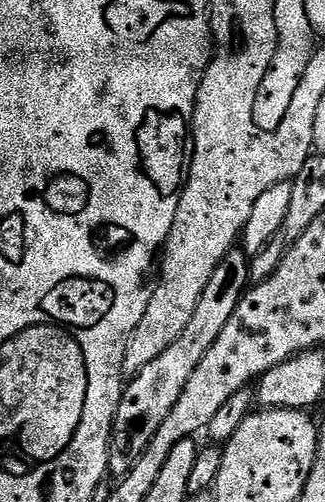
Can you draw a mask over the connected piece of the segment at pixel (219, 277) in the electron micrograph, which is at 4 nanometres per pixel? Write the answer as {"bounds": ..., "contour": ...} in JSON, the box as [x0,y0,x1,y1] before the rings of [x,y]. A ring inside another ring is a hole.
{"bounds":[108,250,250,478],"contour":[[[232,250],[212,270],[212,278],[208,278],[208,286],[204,286],[204,294],[200,294],[200,302],[196,302],[196,311],[192,313],[188,327],[182,331],[180,338],[160,354],[160,358],[155,358],[153,362],[148,362],[144,370],[140,370],[136,375],[129,377],[128,383],[122,389],[122,397],[118,403],[118,409],[114,415],[114,430],[110,434],[110,463],[108,472],[111,477],[121,478],[136,466],[140,454],[152,442],[152,434],[160,430],[160,422],[172,414],[172,406],[176,406],[176,401],[180,399],[180,394],[184,394],[184,386],[188,386],[188,378],[192,378],[192,373],[196,371],[196,366],[212,350],[212,342],[220,338],[220,330],[224,330],[224,325],[228,318],[232,318],[236,306],[240,306],[242,296],[250,284],[250,257],[241,250]]]}

